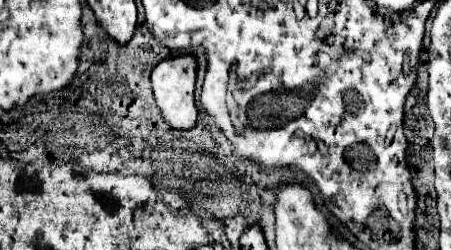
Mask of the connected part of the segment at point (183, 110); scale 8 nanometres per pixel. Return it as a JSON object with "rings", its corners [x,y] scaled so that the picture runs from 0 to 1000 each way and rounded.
{"rings":[[[406,220],[406,228],[357,244],[335,292],[335,348],[339,348],[348,428],[361,460],[361,484],[384,516],[406,516],[410,524],[410,516],[432,508],[432,484],[437,484],[437,428],[432,428],[432,388],[428,388],[432,284],[437,284],[432,228]]]}

